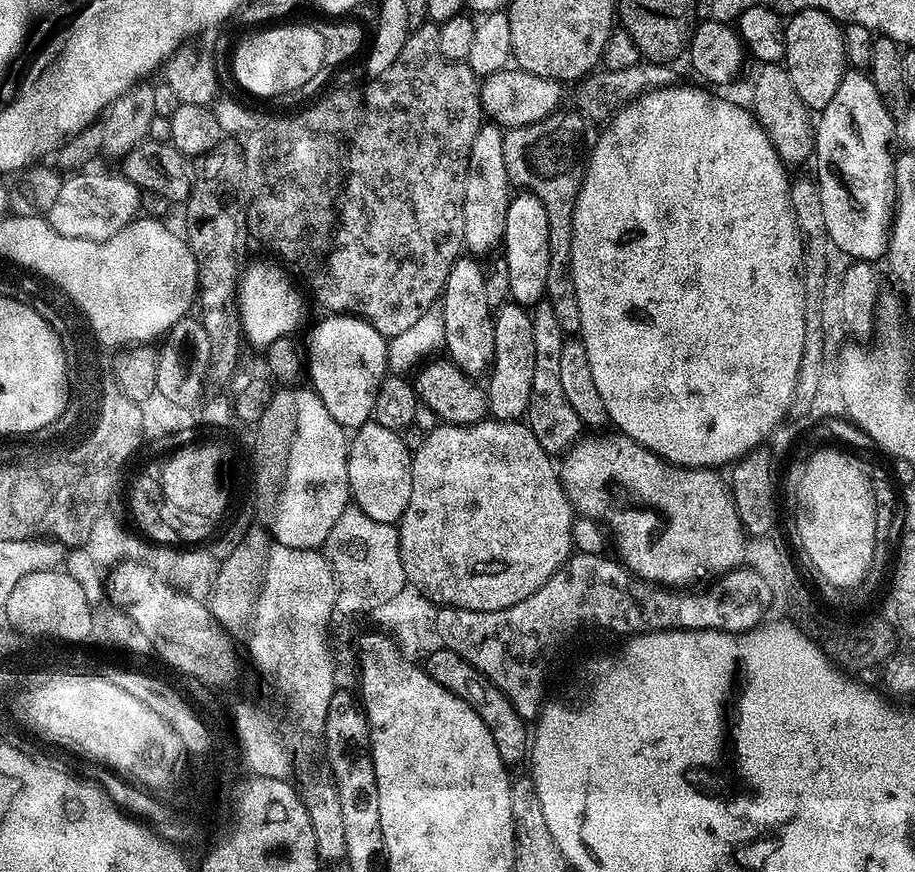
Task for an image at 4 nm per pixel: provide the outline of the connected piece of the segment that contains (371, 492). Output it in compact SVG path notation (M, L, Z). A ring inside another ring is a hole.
M369 422L351 433L349 448L349 490L355 507L377 522L395 525L410 506L412 452L406 450L399 432Z

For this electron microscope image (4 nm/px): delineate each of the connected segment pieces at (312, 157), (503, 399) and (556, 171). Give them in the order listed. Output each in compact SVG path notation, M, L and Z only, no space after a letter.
M427 22L409 31L406 38L406 46L402 46L402 54L398 54L398 58L394 58L394 63L382 70L382 74L365 79L365 84L360 84L357 88L340 88L337 92L332 92L329 96L321 98L317 104L312 104L309 108L304 108L301 112L296 112L293 116L280 116L277 120L268 120L257 123L256 127L251 132L243 137L242 147L244 149L244 182L246 185L246 196L248 209L248 231L251 239L256 240L264 248L269 248L273 252L277 261L283 262L297 277L298 275L304 279L303 287L321 304L328 314L351 314L358 316L362 320L374 326L374 330L378 330L378 334L382 334L385 338L391 338L398 334L403 334L404 331L410 330L410 326L414 326L414 322L418 322L418 318L422 318L422 314L433 311L437 307L438 301L444 295L444 287L446 286L446 278L450 278L450 270L454 266L454 262L460 259L465 251L464 234L463 234L463 206L465 205L466 195L466 170L470 161L470 148L474 143L475 135L478 134L482 125L482 109L480 107L480 86L481 81L468 68L467 63L459 60L448 60L446 54L442 54L442 49L438 42L438 27L437 25Z
M507 302L499 309L495 309L492 317L494 326L494 358L487 373L488 386L487 411L497 420L519 421L527 413L530 402L530 390L534 386L534 326L532 325L531 311L525 305Z
M561 110L552 116L542 118L530 126L509 128L504 132L504 149L506 174L513 185L533 192L546 206L548 223L548 245L550 246L550 270L546 270L546 299L554 306L554 318L566 334L579 333L582 326L582 313L578 306L578 293L574 290L572 277L572 235L574 234L574 206L580 193L580 184L584 181L586 167L586 144L584 148L584 124L586 120L579 111Z

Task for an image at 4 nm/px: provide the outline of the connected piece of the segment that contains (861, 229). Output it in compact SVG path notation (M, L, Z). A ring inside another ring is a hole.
M848 70L838 82L838 90L835 91L834 98L830 98L830 106L818 113L814 124L814 181L820 190L822 206L825 210L830 210L831 219L840 227L829 227L826 236L831 247L833 244L834 247L841 248L846 255L852 256L848 258L858 262L879 261L888 247L896 199L896 189L893 187L892 120L893 113L885 106L884 99L878 94L867 71Z

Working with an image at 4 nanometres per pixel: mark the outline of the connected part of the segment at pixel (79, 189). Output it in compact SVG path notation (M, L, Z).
M92 170L72 174L65 179L57 201L46 213L46 219L54 230L58 230L58 234L66 234L66 238L108 240L137 219L142 189L123 174L107 176L104 172L88 171Z

